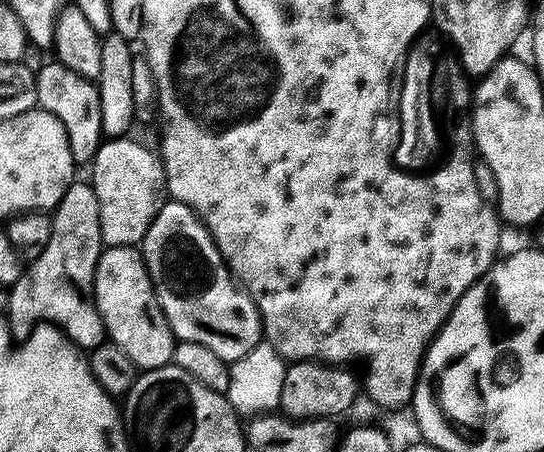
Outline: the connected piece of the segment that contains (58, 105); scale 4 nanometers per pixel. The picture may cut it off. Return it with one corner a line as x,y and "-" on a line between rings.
56,60
46,61
37,75
37,106
51,112
63,124
67,132
67,140
71,144
71,156
74,163
92,163
97,149
102,144
101,132
101,101
96,85
90,79
71,72
64,64

